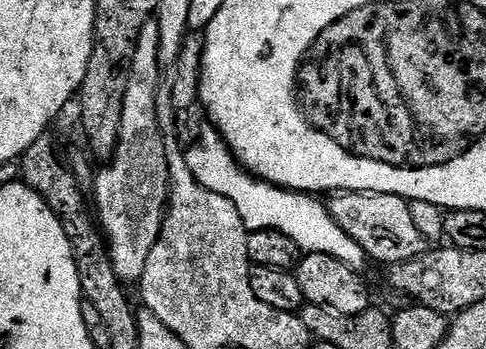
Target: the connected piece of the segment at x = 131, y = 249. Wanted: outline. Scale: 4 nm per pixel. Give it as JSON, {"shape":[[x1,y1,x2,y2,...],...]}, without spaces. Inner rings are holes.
{"shape":[[152,20,145,24,145,28,141,28,141,36,137,40,137,52,133,52,133,68,129,72,129,88,125,88,125,104,121,108,121,132,119,133,119,139,115,145,115,153,111,155,107,166,103,171,96,173,93,178,95,182,95,202,93,198,93,206,97,211,97,222,101,227,102,233,105,235,106,245,109,247,109,253,111,255,111,264,113,266,113,272,118,276,119,281,124,284,138,284,141,280,141,276,145,272,145,264,149,261,149,252,153,252,153,244,157,244,159,239,159,233,163,227,163,221,167,215,167,208,169,205,169,199,171,197,171,181,169,180,169,160,167,159,167,153,165,152,165,140,163,139,163,133,161,128,157,124,157,92,159,91,159,84,161,81,161,75,159,72,159,45,161,44,161,32,159,31,158,21]]}

